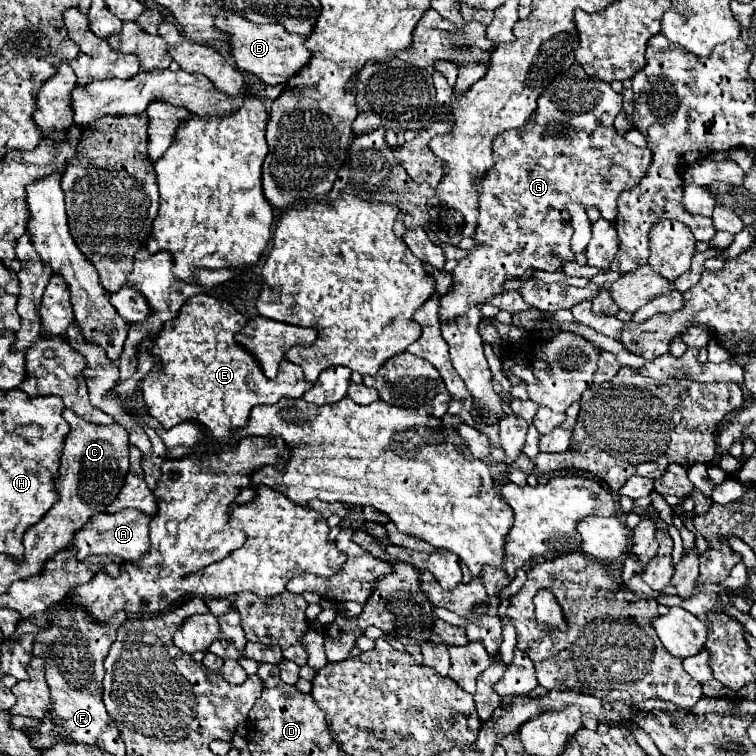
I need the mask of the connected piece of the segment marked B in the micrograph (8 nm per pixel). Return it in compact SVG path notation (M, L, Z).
M220 9L220 13L214 17L214 23L228 35L228 45L238 69L254 73L266 85L286 83L286 79L294 75L298 67L304 67L310 59L310 51L306 51L304 47L304 37L288 33L282 25L254 25L242 15L228 9Z

